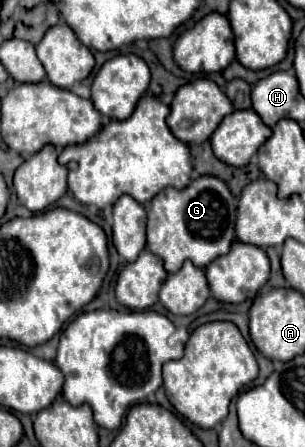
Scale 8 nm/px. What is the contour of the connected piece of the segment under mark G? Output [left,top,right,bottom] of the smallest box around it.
[147,175,237,273]

